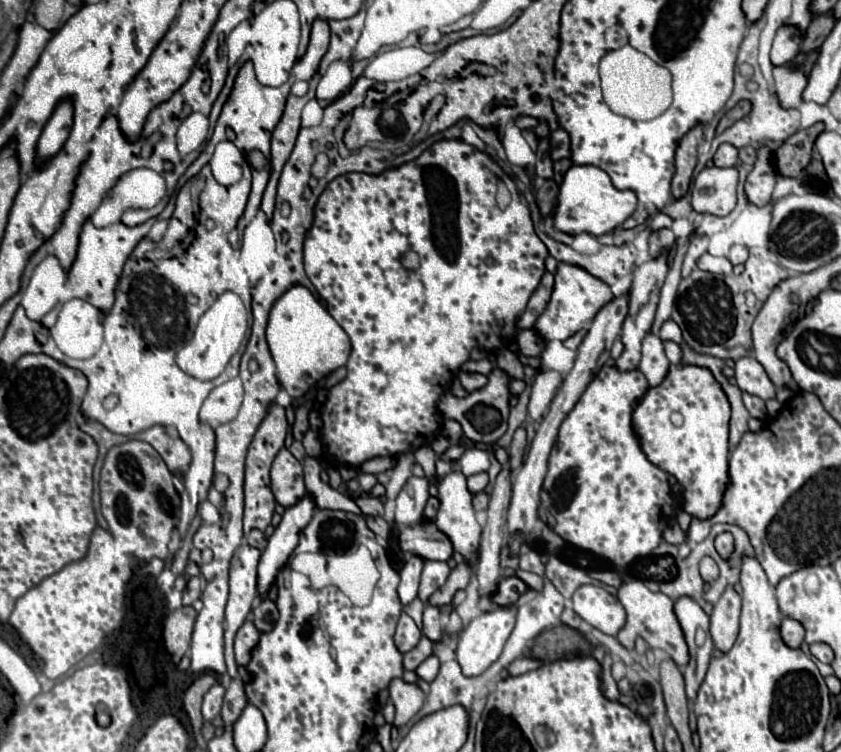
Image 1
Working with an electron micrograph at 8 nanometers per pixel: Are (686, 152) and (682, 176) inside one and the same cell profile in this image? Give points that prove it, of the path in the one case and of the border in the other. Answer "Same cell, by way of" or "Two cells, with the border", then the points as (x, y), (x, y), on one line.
Same cell, by way of (684, 164)

